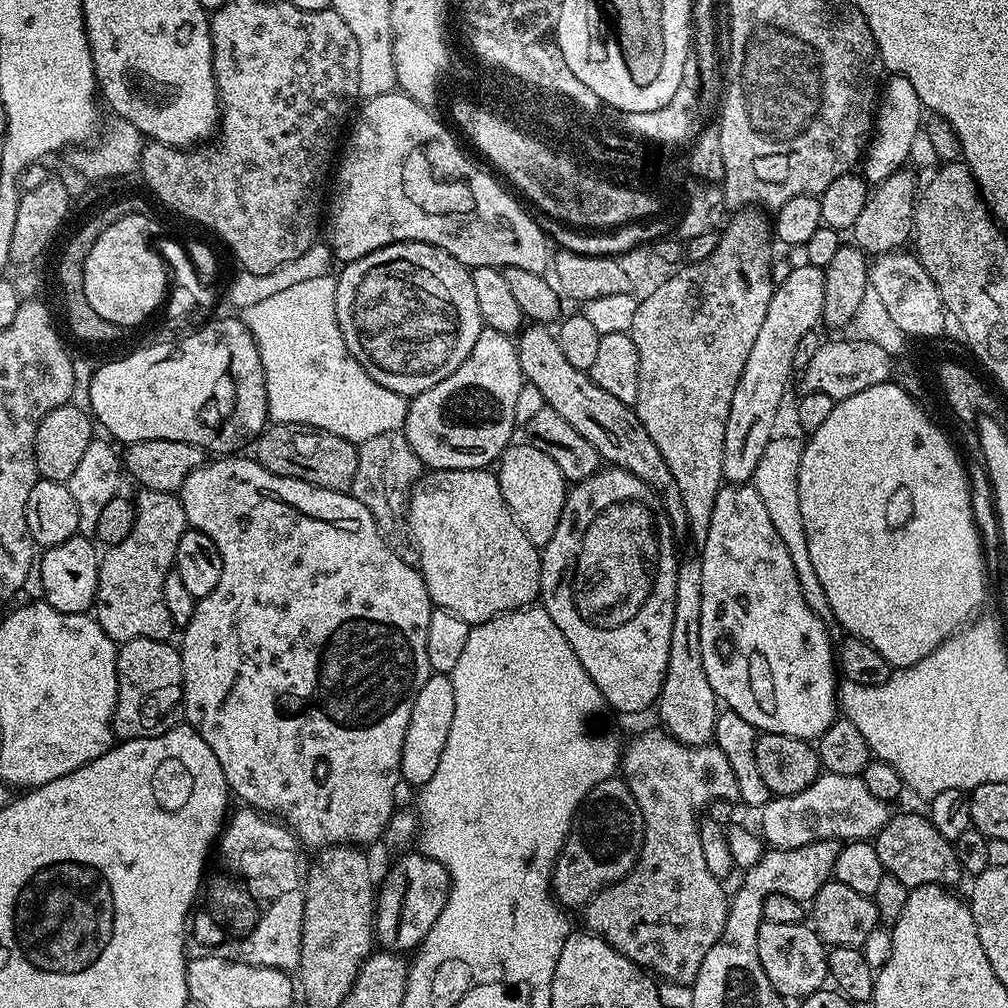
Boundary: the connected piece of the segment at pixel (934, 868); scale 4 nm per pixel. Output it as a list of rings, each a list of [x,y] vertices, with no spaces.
[[[916,812],[889,815],[887,822],[876,833],[874,843],[885,873],[898,878],[898,882],[905,884],[910,890],[933,882],[947,882],[952,885],[958,883],[960,876],[962,877],[953,841],[942,838],[942,834],[938,834],[927,815],[919,816]]]

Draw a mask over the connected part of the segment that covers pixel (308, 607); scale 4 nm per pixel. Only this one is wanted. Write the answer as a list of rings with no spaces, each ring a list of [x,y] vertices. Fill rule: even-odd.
[[[224,454],[219,458],[212,458],[200,464],[186,478],[186,482],[182,482],[178,493],[180,504],[184,507],[184,513],[189,525],[197,532],[205,532],[214,542],[214,546],[218,546],[218,554],[222,558],[222,574],[218,578],[218,586],[214,586],[214,590],[210,594],[197,599],[194,614],[187,626],[182,629],[184,641],[179,641],[178,644],[180,657],[182,658],[182,670],[184,671],[182,716],[183,719],[184,716],[188,719],[185,720],[187,727],[196,731],[202,738],[202,742],[206,742],[206,746],[210,746],[210,750],[214,750],[214,758],[218,758],[218,766],[222,766],[222,774],[226,774],[226,782],[228,783],[231,795],[233,797],[241,796],[244,799],[243,803],[247,807],[255,808],[261,814],[267,814],[272,818],[279,818],[287,827],[292,829],[292,833],[296,835],[297,841],[305,849],[316,848],[315,850],[323,850],[325,848],[332,848],[336,844],[368,846],[364,844],[372,844],[379,836],[381,839],[387,833],[388,824],[398,808],[398,805],[396,805],[396,787],[401,787],[402,784],[400,779],[402,742],[406,738],[406,726],[410,726],[410,710],[414,710],[414,698],[418,698],[418,690],[422,690],[422,686],[426,686],[428,677],[433,675],[430,658],[426,658],[426,629],[430,627],[430,614],[434,605],[424,585],[423,576],[420,575],[413,565],[402,562],[402,558],[398,558],[398,554],[394,554],[390,550],[390,546],[382,538],[382,534],[378,530],[376,519],[370,514],[370,510],[366,510],[366,506],[362,506],[362,502],[355,500],[348,492],[326,490],[325,488],[314,486],[310,482],[302,482],[294,478],[279,476],[263,468],[255,458],[248,457],[247,460],[246,457],[240,455],[244,454]],[[319,760],[328,767],[324,772],[324,777],[316,776],[316,763]]]

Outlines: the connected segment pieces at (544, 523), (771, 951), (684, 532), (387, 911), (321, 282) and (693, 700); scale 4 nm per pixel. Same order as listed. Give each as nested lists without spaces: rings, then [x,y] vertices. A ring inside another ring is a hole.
[[[513,442],[501,454],[495,474],[510,514],[518,526],[522,526],[532,545],[543,549],[550,538],[554,538],[554,530],[558,530],[558,518],[562,518],[562,506],[568,497],[569,485],[562,470],[558,470],[558,462],[554,462],[550,454],[538,450],[538,446]]]
[[[765,920],[758,930],[758,959],[774,990],[785,998],[803,998],[814,994],[825,987],[829,979],[828,948],[816,929],[804,922],[791,924]]]
[[[533,323],[528,327],[519,333],[515,341],[518,362],[522,366],[525,381],[538,386],[545,405],[560,414],[583,437],[593,437],[594,424],[596,451],[601,459],[609,465],[624,468],[642,478],[657,494],[664,518],[670,522],[673,539],[680,544],[684,541],[687,543],[690,538],[689,519],[686,517],[686,506],[683,505],[678,482],[675,482],[661,451],[646,434],[635,411],[629,405],[618,402],[618,398],[614,398],[612,394],[606,394],[606,390],[595,384],[585,369],[570,366],[570,362],[566,362],[562,355],[562,346],[558,346],[555,335],[545,325]]]
[[[413,850],[398,857],[392,869],[385,874],[384,881],[378,884],[374,909],[375,943],[383,951],[397,954],[408,954],[419,949],[426,934],[430,934],[434,922],[438,922],[442,906],[446,906],[449,887],[447,870],[423,852]]]
[[[335,275],[310,278],[307,282],[297,282],[287,290],[278,290],[278,294],[270,294],[270,298],[243,309],[242,319],[256,340],[262,358],[269,421],[309,424],[353,442],[363,442],[378,434],[403,429],[408,400],[374,382],[374,378],[370,378],[370,374],[366,374],[364,367],[350,354],[342,338],[336,313]]]
[[[681,559],[676,566],[674,586],[674,626],[670,626],[670,658],[658,701],[663,731],[684,744],[706,744],[713,739],[718,697],[706,678],[700,649],[702,626],[702,566],[699,559]],[[717,704],[717,705],[716,705]],[[664,723],[664,724],[663,724]]]

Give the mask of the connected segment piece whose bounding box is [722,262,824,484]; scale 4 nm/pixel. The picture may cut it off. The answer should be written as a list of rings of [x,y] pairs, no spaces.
[[[810,262],[806,266],[792,268],[786,282],[773,287],[770,306],[766,310],[766,318],[762,318],[762,327],[758,329],[758,338],[754,338],[754,346],[750,349],[750,358],[746,358],[746,366],[742,370],[742,378],[738,378],[738,386],[734,390],[734,398],[730,402],[730,414],[726,418],[726,434],[722,446],[722,470],[728,484],[747,484],[752,479],[754,470],[758,470],[758,461],[762,458],[762,450],[772,440],[776,424],[776,415],[780,412],[780,403],[784,400],[784,391],[794,374],[794,350],[798,342],[807,332],[813,331],[821,323],[824,315],[824,269]]]

